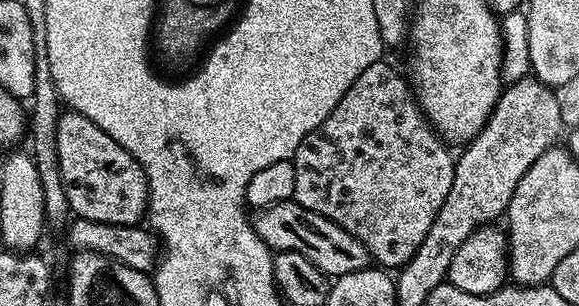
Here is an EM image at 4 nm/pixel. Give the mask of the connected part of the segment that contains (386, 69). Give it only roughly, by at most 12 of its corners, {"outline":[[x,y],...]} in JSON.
{"outline":[[370,64],[298,144],[294,200],[384,268],[418,252],[454,154]]}

